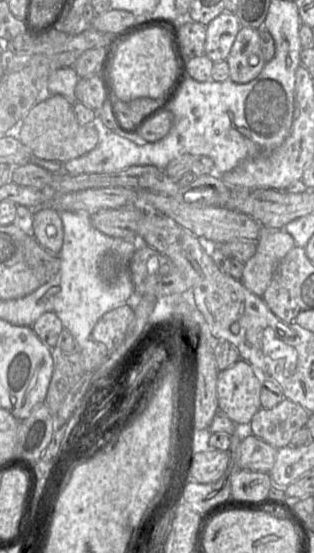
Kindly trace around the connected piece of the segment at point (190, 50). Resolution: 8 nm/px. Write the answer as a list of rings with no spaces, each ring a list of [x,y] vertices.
[[[182,17],[174,28],[178,48],[184,57],[193,58],[205,54],[205,25]]]

